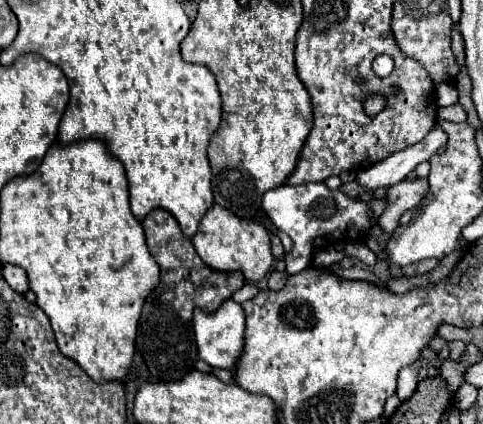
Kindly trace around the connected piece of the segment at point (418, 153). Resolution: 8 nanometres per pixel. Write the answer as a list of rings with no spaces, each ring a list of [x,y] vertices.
[[[437,124],[431,128],[431,134],[427,134],[427,138],[423,138],[423,142],[417,142],[415,146],[409,146],[407,150],[401,150],[399,154],[391,154],[391,158],[385,158],[383,162],[373,164],[371,168],[363,170],[357,176],[357,180],[365,188],[373,188],[373,190],[377,190],[381,186],[389,188],[397,182],[401,182],[403,178],[407,178],[407,174],[413,172],[417,164],[429,160],[429,156],[435,154],[445,144],[447,144],[447,134]]]

